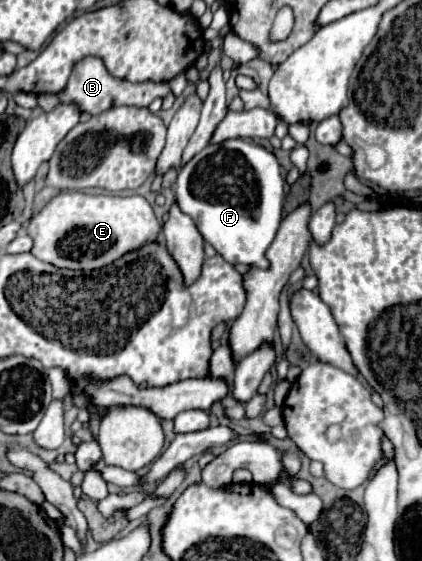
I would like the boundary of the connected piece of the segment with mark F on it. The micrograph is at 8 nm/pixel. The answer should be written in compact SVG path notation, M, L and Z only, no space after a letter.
M226 139L224 143L208 145L178 171L174 195L180 209L196 223L204 241L208 241L228 263L242 263L258 269L270 267L266 251L280 227L284 203L284 179L280 175L280 163L274 151L246 139Z

